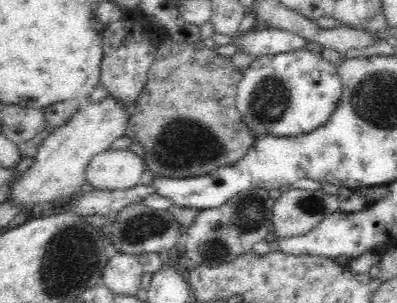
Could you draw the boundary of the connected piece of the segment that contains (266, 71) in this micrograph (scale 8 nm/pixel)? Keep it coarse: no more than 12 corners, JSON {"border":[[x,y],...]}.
{"border":[[300,49],[256,57],[236,110],[260,140],[324,126],[338,64]]}

